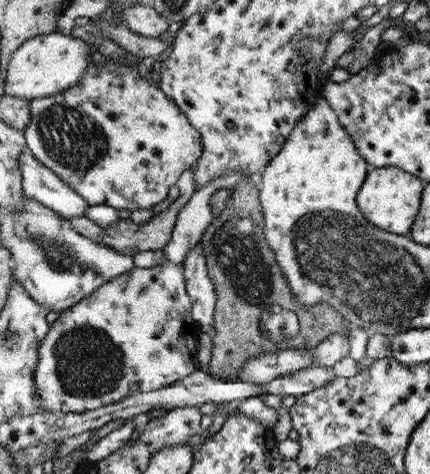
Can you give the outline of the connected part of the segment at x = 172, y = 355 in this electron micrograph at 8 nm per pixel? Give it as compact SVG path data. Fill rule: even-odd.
M232 172L211 180L194 192L181 208L171 241L163 249L164 264L154 268L134 268L116 277L90 297L64 309L51 330L40 344L38 379L40 399L46 412L86 412L122 401L125 397L142 392L161 390L183 381L189 374L199 370L197 355L200 330L191 314L192 298L187 294L183 261L188 251L200 245L203 234L214 220L209 207L210 197L219 188L231 189L239 180L250 178L245 172Z

